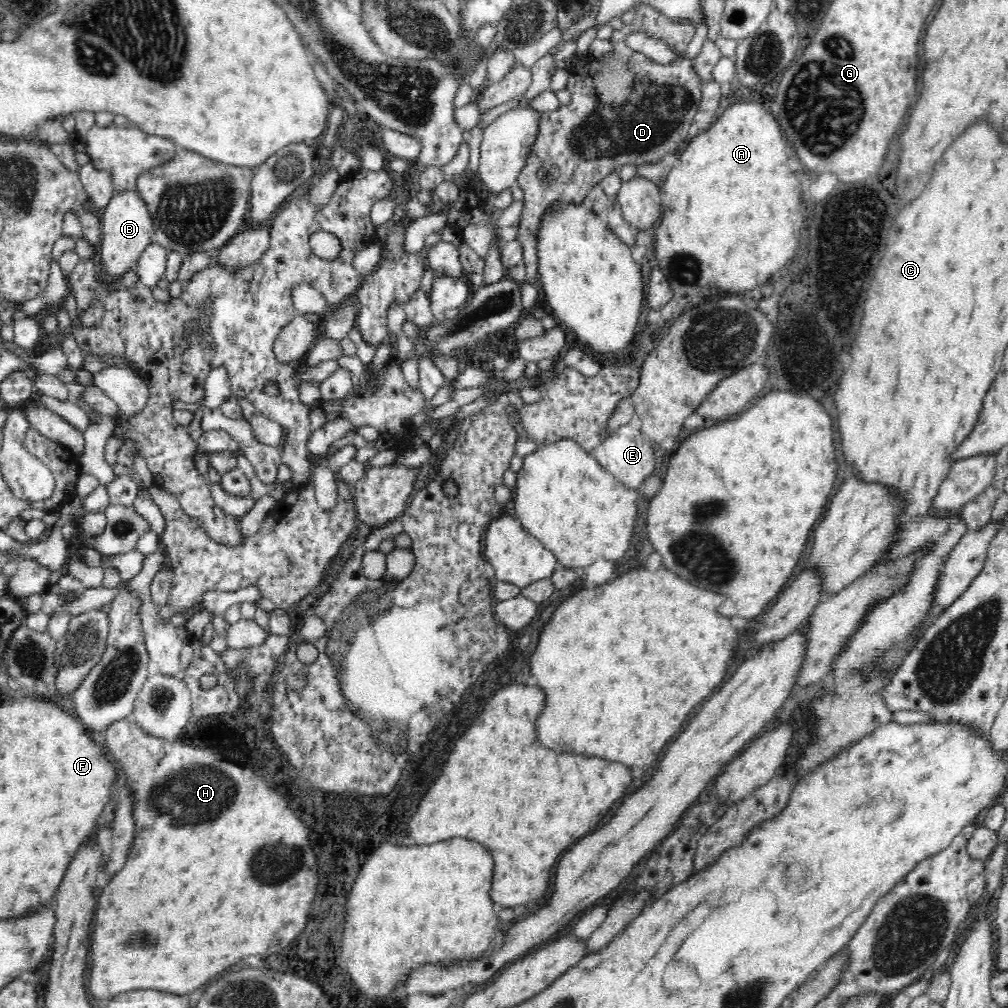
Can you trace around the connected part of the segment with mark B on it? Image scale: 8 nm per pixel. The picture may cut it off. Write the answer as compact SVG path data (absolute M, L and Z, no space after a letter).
M120 189L113 193L106 205L100 211L101 240L98 243L98 252L101 262L103 278L114 282L122 278L124 272L134 270L142 249L153 240L154 233L151 215L146 201L135 189Z

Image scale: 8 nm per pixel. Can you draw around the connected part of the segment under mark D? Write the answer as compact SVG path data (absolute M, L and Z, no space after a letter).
M642 3L635 10L636 16L631 24L625 24L620 30L613 30L609 39L610 50L596 60L590 72L586 72L586 80L570 76L566 80L566 88L572 97L570 104L562 104L552 112L542 112L537 122L536 138L530 146L526 162L516 175L516 184L524 191L522 216L519 224L518 240L523 248L523 260L526 265L527 278L531 284L537 279L537 256L535 256L535 228L550 205L558 201L582 203L588 191L603 180L608 174L619 170L625 164L654 164L673 150L681 150L695 132L692 124L700 100L703 83L688 60L685 65L664 67L650 57L630 48L624 37L630 31L646 29L650 35L662 38L681 53L692 42L696 34L696 26L692 20L676 20L674 17L654 9L654 5Z

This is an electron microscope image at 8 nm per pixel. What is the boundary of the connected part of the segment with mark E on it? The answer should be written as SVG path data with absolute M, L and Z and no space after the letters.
M628 423L620 426L617 431L610 432L609 435L592 450L592 454L602 467L612 473L622 484L636 489L642 485L646 477L649 477L652 472L654 472L654 447L653 443L651 443L638 428L634 428L634 426L630 426Z

